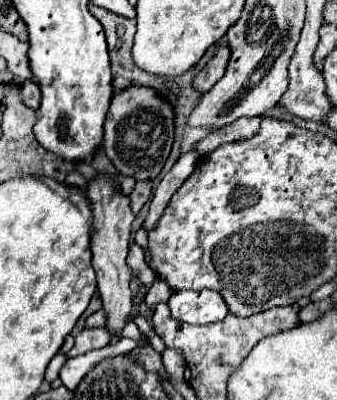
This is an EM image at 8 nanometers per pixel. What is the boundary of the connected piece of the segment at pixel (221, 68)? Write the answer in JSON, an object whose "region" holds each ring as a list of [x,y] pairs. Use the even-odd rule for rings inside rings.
{"region":[[[218,43],[216,47],[216,53],[214,57],[208,61],[208,65],[196,75],[194,79],[194,89],[200,91],[200,93],[206,93],[210,91],[226,73],[226,67],[228,67],[228,61],[230,61],[230,47],[228,43]]]}

